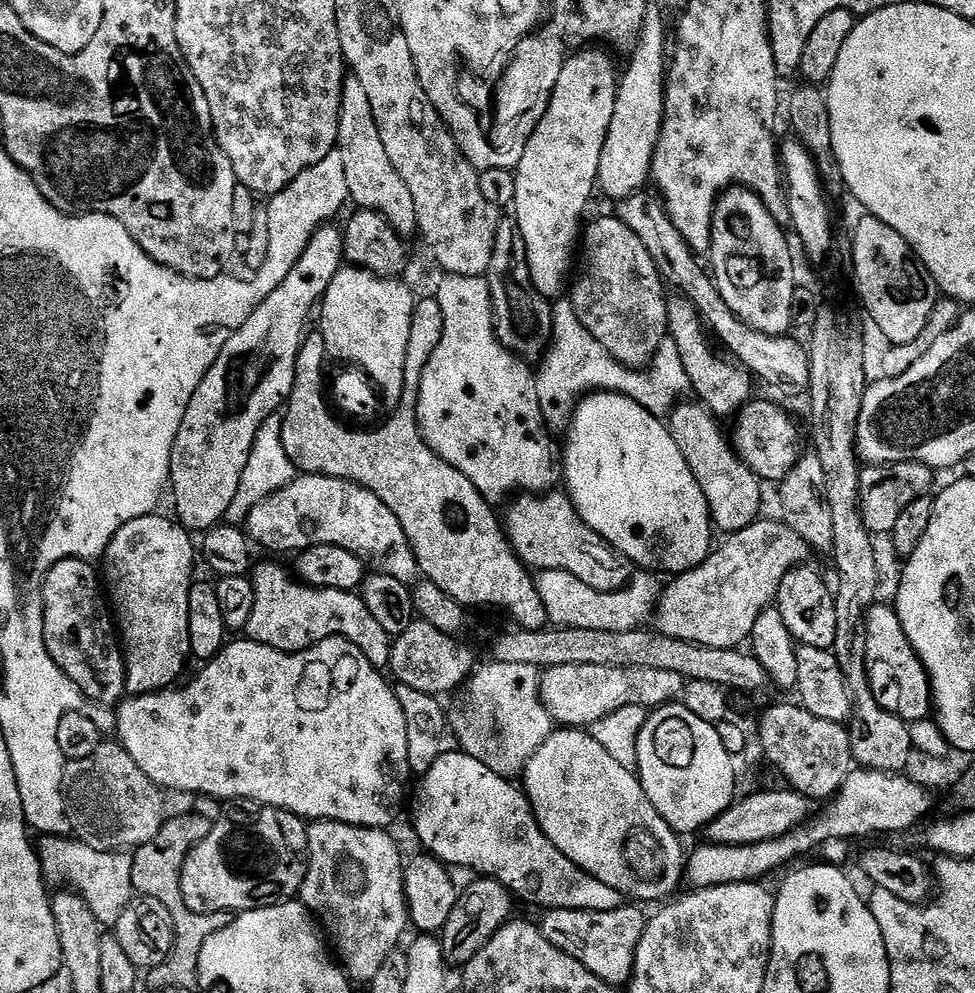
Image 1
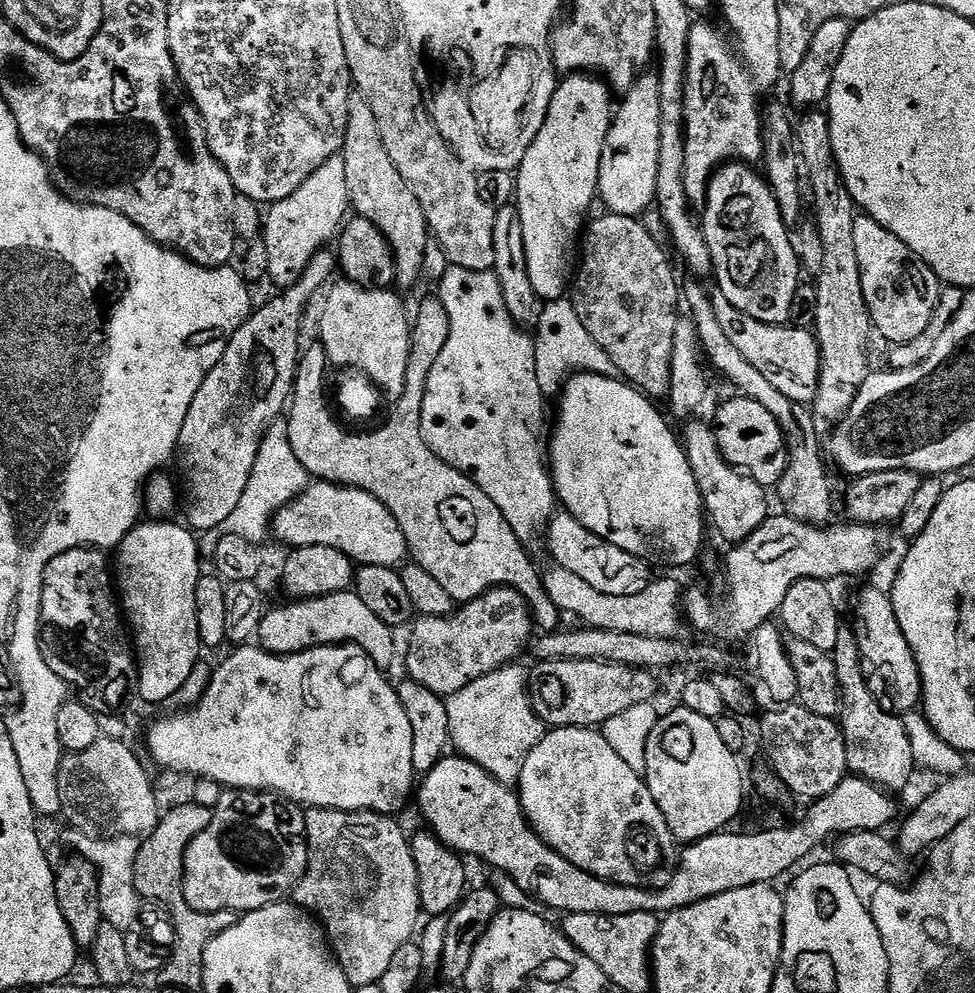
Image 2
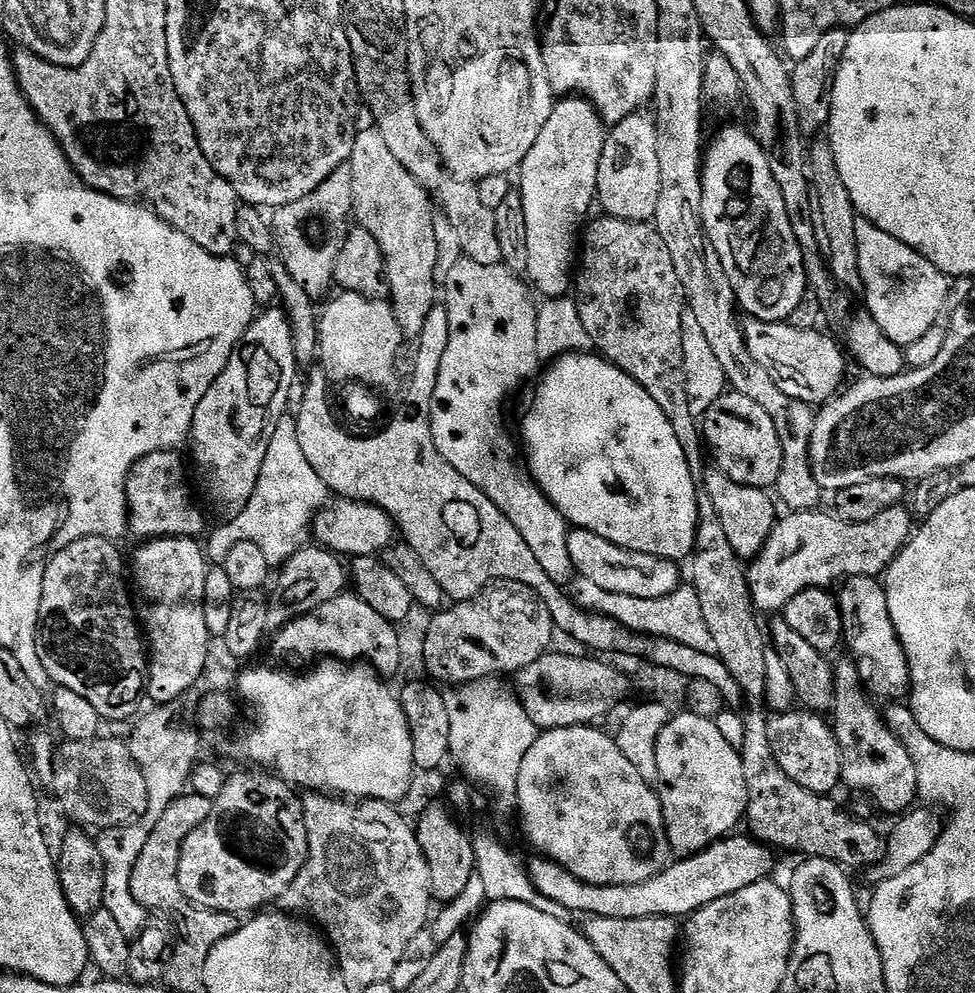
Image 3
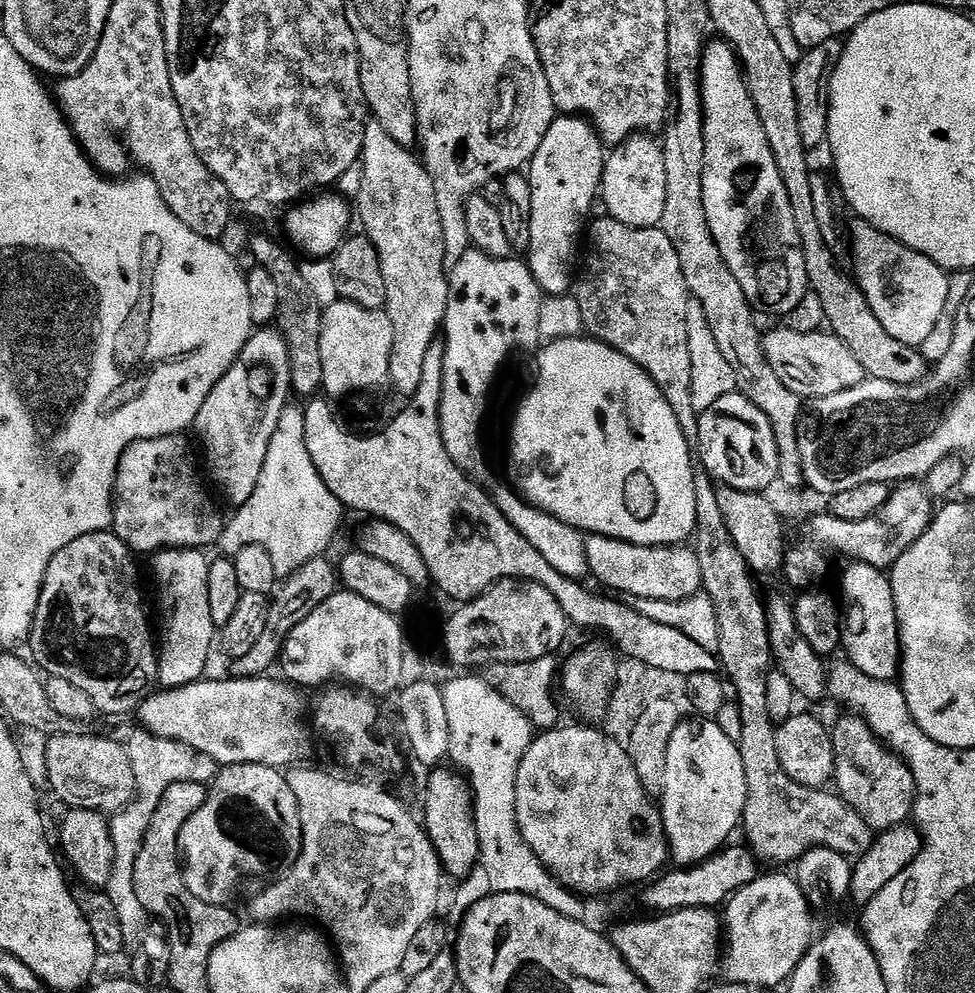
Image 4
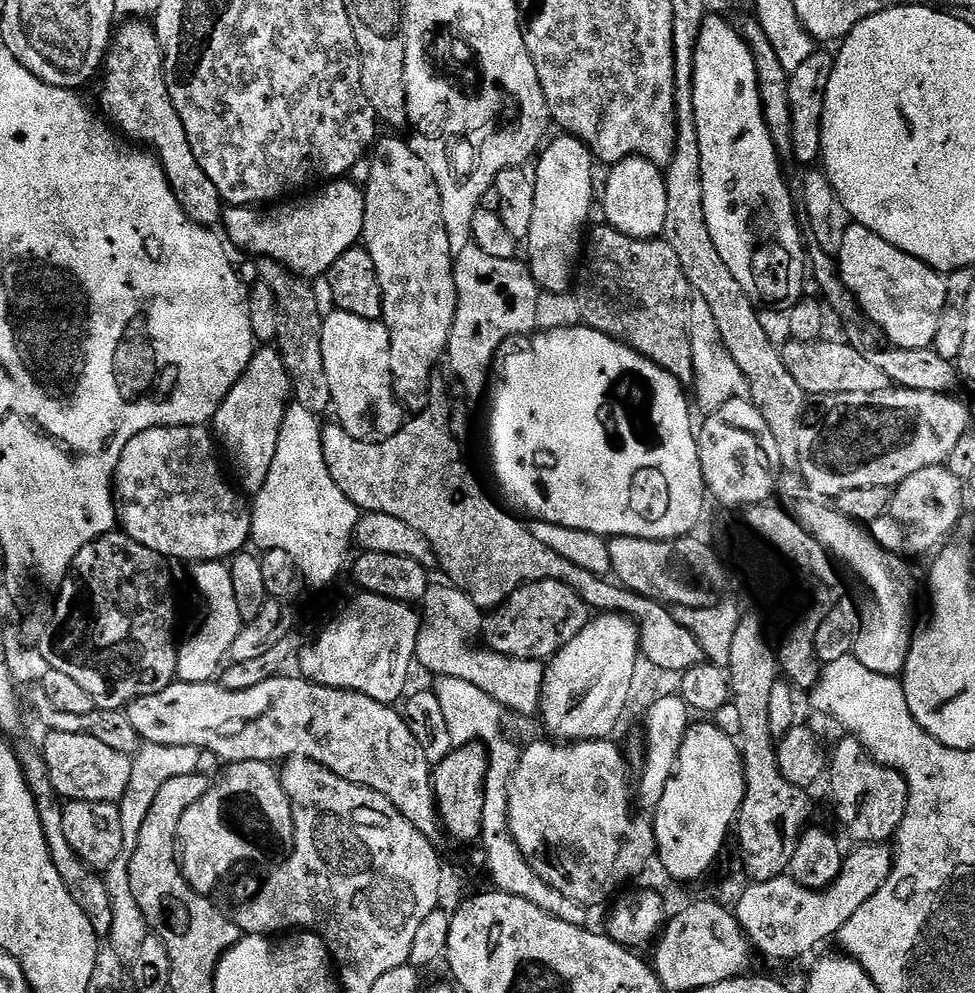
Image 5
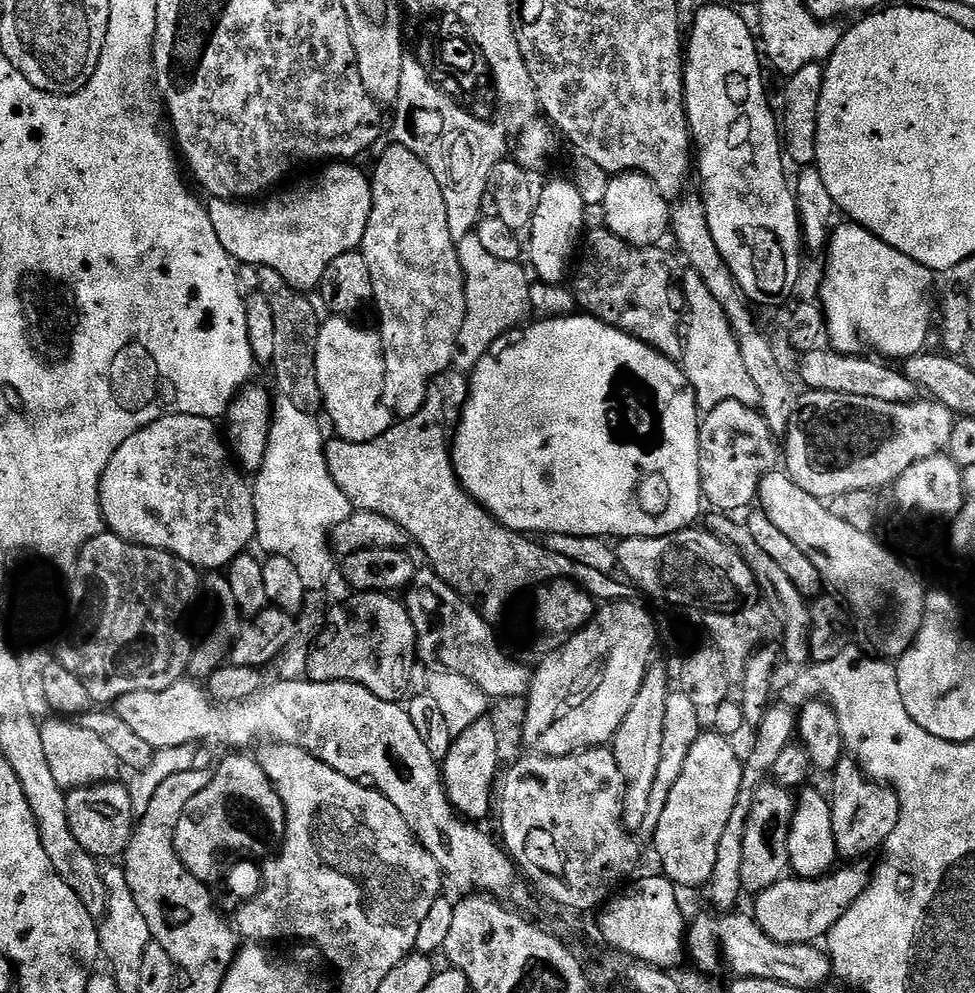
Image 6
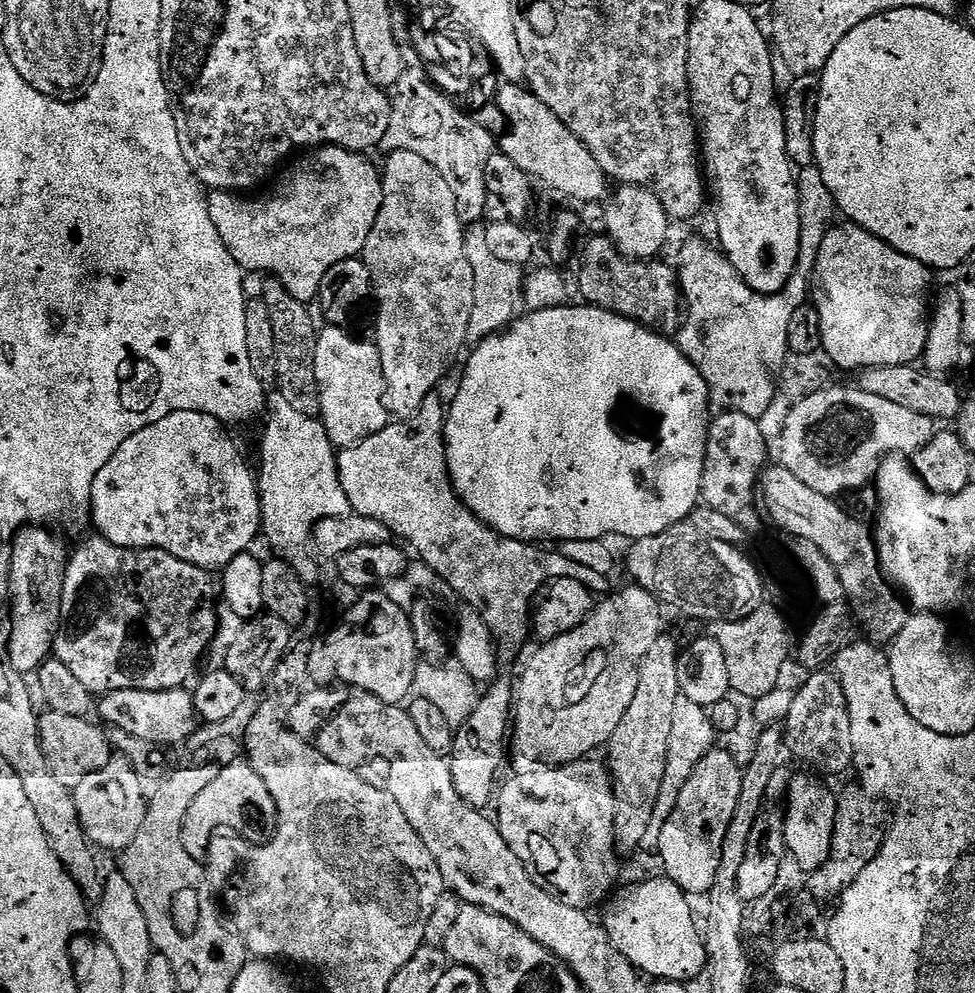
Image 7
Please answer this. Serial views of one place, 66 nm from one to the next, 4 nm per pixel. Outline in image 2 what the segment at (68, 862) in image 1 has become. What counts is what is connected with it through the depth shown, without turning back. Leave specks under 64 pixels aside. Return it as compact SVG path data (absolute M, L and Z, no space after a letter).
M80 830L69 831L68 840L75 851L85 856L96 867L100 876L100 909L104 915L104 923L114 926L119 932L125 933L137 927L136 919L140 916L142 897L134 886L134 862L141 846L141 841L134 836L113 836L97 838Z

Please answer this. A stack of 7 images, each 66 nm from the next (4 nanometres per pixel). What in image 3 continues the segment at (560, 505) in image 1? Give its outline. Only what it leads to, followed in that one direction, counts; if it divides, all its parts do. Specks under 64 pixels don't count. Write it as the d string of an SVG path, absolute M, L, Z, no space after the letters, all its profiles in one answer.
M572 528L568 533L568 544L570 558L578 575L590 578L594 586L602 586L602 590L610 590L610 594L630 594L630 598L660 598L679 588L682 583L681 565L677 561L614 546L614 542L606 542L606 538L585 528Z

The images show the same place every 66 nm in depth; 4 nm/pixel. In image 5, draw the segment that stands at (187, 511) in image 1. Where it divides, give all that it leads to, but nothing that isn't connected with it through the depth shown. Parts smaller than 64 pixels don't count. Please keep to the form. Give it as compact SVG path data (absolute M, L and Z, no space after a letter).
M264 346L253 351L252 361L246 366L236 385L224 395L214 417L215 439L223 455L225 452L229 462L236 467L235 479L238 484L240 479L239 487L245 493L255 494L262 490L278 447L284 412L289 405L288 374L276 348Z

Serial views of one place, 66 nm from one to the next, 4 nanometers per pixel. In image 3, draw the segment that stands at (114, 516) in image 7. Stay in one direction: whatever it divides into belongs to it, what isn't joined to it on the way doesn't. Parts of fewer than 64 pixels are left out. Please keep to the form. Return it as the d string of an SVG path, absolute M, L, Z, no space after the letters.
M165 450L146 454L130 470L126 482L127 531L133 532L137 541L161 540L167 536L200 538L200 535L205 535L204 516L199 506L192 501L188 476L184 473L184 460L178 453L176 450Z

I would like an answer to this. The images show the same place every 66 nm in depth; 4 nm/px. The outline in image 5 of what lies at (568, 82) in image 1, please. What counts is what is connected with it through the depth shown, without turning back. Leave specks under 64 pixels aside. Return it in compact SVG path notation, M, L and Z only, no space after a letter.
M577 136L560 137L539 153L535 161L534 219L526 241L528 271L546 292L568 292L574 284L574 269L582 256L586 241L587 215L592 194L592 164L594 157Z

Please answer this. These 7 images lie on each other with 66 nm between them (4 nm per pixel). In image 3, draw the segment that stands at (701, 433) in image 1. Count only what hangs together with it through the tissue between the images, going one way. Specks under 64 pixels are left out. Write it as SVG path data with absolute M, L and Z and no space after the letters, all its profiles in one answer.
M708 466L705 470L705 484L703 492L710 494L710 502L714 502L714 510L726 529L726 538L730 546L734 546L734 554L740 556L741 561L748 562L763 548L766 538L772 532L777 522L778 511L773 497L763 488L746 486L734 482L726 473L715 466Z

